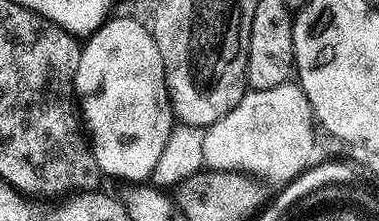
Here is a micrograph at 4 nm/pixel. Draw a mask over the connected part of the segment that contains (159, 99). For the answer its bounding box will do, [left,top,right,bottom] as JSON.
[73,16,175,184]

